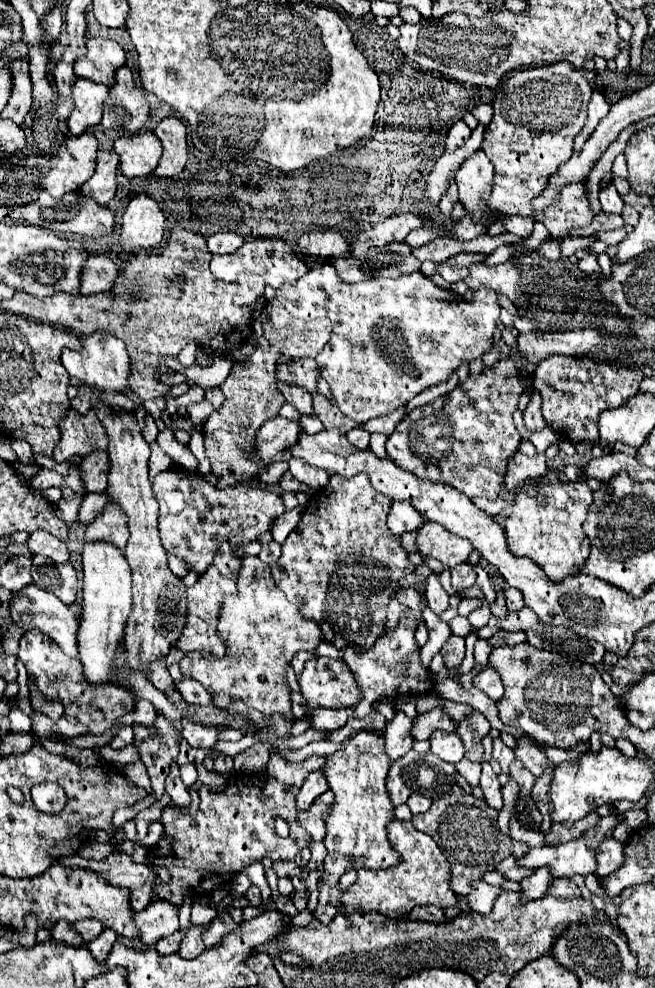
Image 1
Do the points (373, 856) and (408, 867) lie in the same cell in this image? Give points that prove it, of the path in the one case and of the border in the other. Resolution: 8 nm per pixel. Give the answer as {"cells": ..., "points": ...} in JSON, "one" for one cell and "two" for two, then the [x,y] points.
{"cells":"two","points":[[357,870],[364,868],[377,871],[394,867],[394,865],[400,863],[400,854],[394,851],[394,848],[390,845],[387,832]]}

